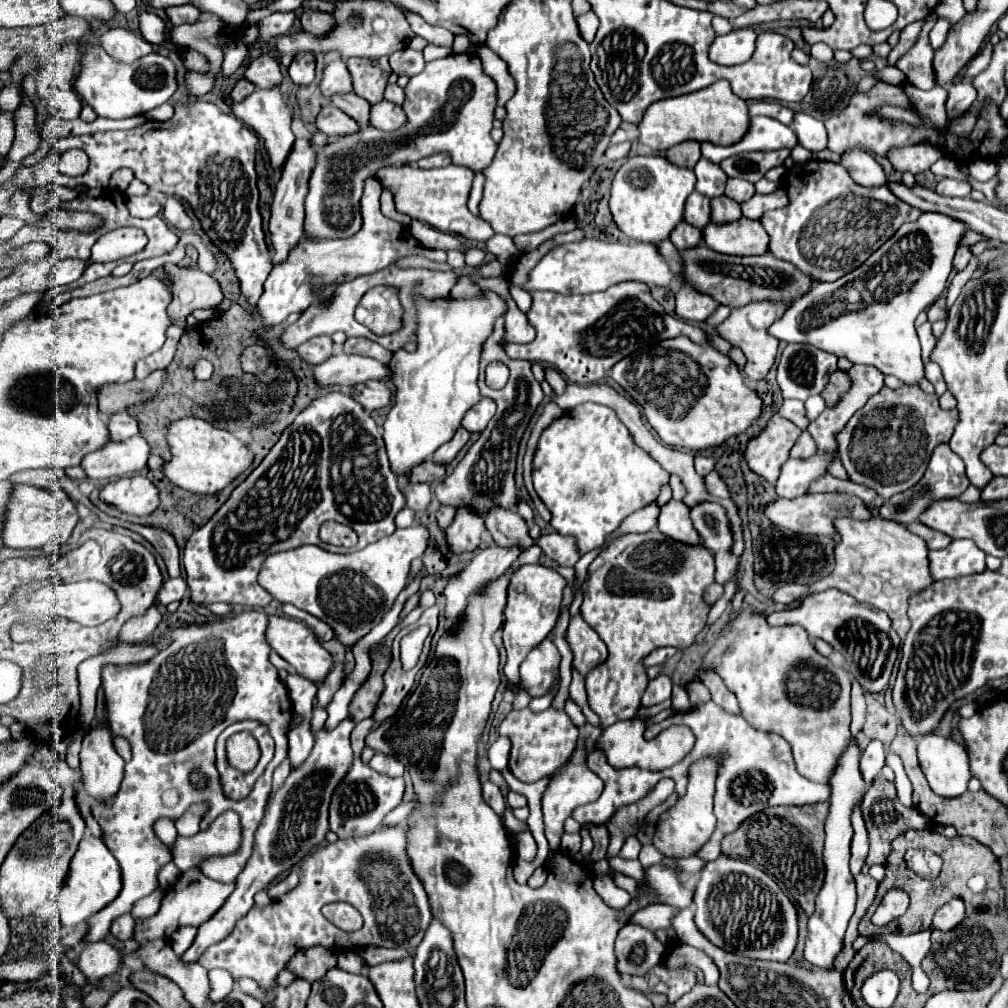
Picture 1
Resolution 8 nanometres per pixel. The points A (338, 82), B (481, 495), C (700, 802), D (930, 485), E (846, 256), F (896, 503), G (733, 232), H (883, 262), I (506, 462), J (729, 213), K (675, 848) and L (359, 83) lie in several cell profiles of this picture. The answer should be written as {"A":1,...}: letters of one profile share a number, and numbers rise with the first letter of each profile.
{"A":1,"B":2,"C":3,"D":4,"E":5,"F":4,"G":6,"H":7,"I":2,"J":8,"K":3,"L":9}

